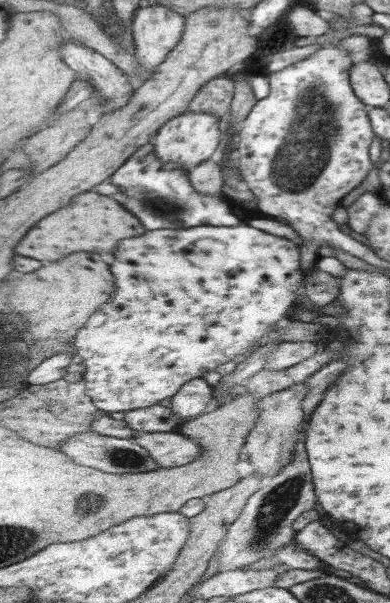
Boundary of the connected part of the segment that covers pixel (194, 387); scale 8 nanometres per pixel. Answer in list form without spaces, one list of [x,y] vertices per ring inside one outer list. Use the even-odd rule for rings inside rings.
[[[203,377],[194,378],[181,386],[178,394],[170,398],[170,408],[181,418],[194,418],[211,408],[213,398],[213,386]]]

